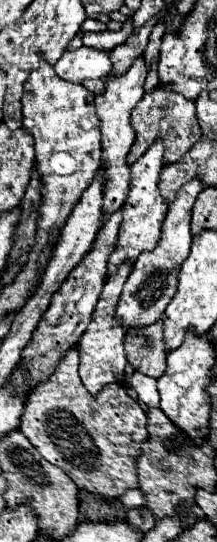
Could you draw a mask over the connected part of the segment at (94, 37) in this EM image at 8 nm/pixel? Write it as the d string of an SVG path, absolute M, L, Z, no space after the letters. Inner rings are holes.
M128 17L128 21L118 33L112 33L112 31L86 33L82 41L86 47L98 47L102 51L112 51L114 47L118 47L118 43L126 43L126 35L130 35L130 31L132 31L132 17Z

